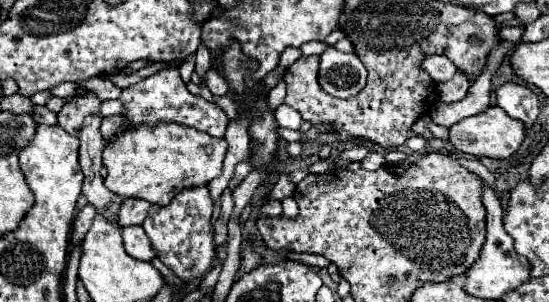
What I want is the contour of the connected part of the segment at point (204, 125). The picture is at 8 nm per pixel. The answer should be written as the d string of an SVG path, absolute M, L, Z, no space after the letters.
M177 68L161 70L161 72L137 82L137 84L125 88L121 92L119 100L125 106L125 112L123 112L125 128L135 128L141 122L147 122L149 126L155 126L159 122L179 122L183 126L191 126L191 128L207 132L215 138L221 138L229 126L227 114L215 102L209 102L201 96L195 96L187 90Z

